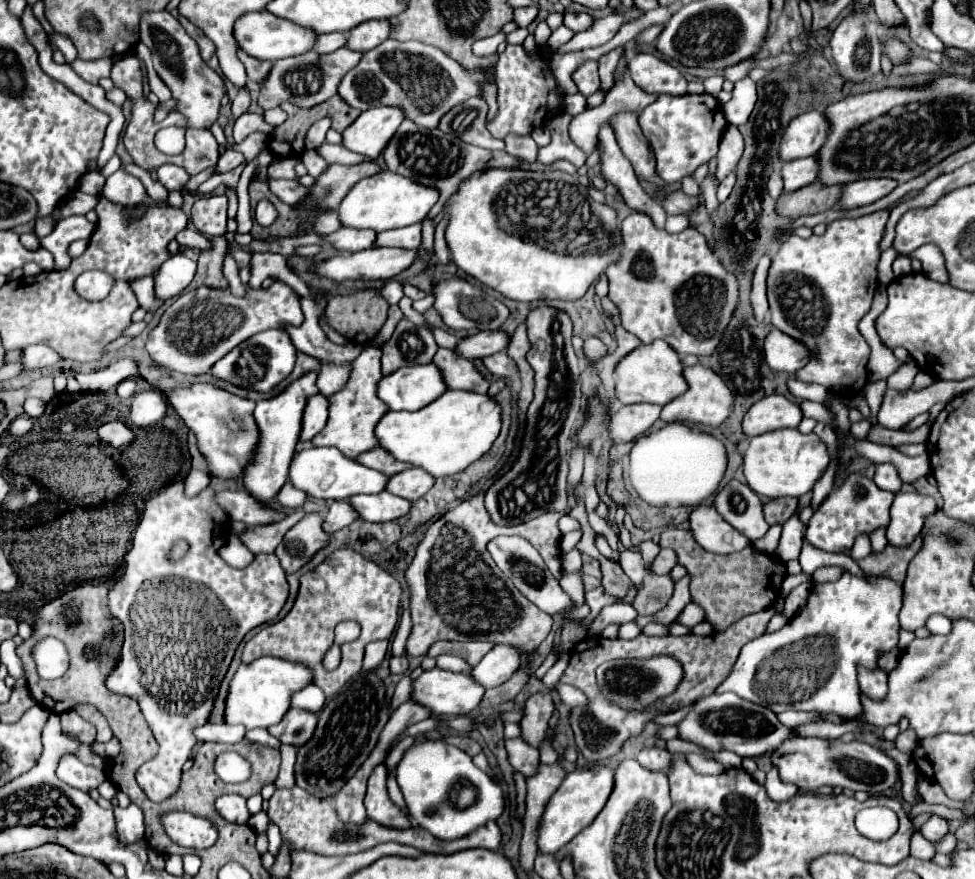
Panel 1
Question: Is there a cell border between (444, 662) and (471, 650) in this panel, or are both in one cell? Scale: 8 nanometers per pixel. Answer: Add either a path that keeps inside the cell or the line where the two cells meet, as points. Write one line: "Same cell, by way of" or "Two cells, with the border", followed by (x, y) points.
Two cells, with the border (438, 657), (440, 655), (445, 654), (460, 656), (462, 657), (462, 659), (465, 659), (465, 662), (467, 662), (467, 664), (469, 664), (470, 669)

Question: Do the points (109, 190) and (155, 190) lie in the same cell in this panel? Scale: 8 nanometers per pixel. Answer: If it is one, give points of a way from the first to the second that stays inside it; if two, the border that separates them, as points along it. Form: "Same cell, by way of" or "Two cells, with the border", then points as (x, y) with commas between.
Two cells, with the border (121, 168), (124, 168), (130, 175), (137, 177), (146, 188), (148, 195), (156, 202), (167, 200)

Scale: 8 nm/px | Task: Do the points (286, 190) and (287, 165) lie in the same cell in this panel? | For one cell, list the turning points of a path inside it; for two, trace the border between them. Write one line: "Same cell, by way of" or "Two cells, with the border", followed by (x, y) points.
Two cells, with the border (268, 180), (296, 179)

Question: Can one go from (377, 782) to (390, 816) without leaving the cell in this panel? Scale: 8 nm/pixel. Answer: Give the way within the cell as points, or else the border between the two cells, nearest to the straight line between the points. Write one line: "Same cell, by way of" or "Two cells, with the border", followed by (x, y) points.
Same cell, by way of (379, 800)

